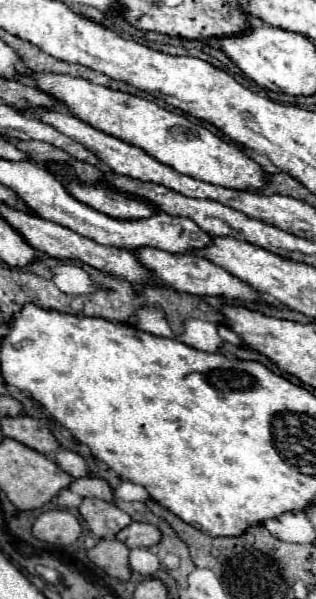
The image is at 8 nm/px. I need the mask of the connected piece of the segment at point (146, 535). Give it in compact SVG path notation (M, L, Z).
M132 522L124 530L120 530L116 534L116 538L120 542L124 542L128 548L148 548L148 546L158 544L160 538L162 538L162 534L158 534L156 526L142 524L142 522Z

